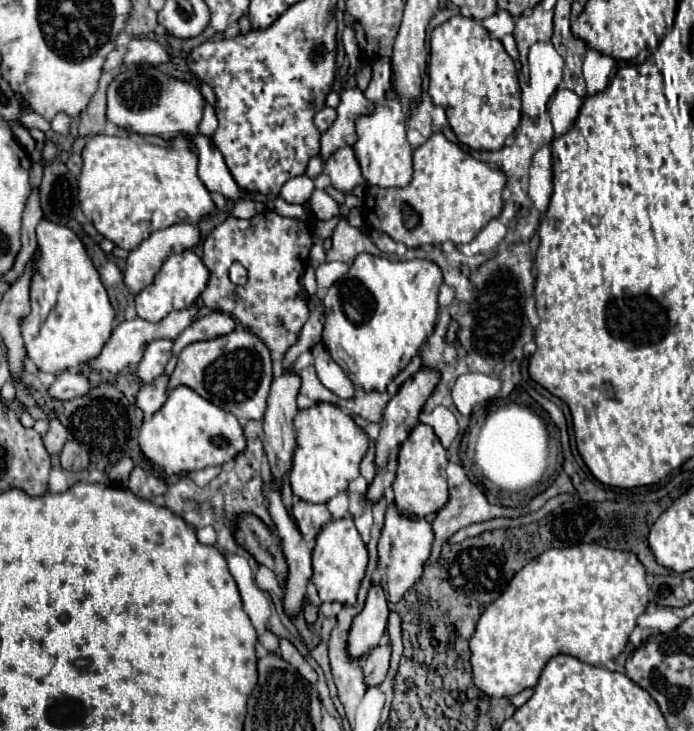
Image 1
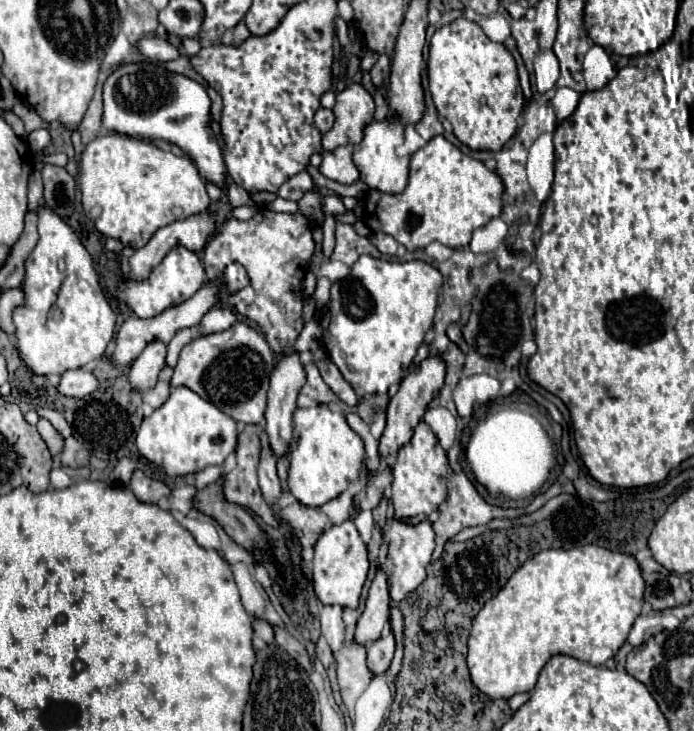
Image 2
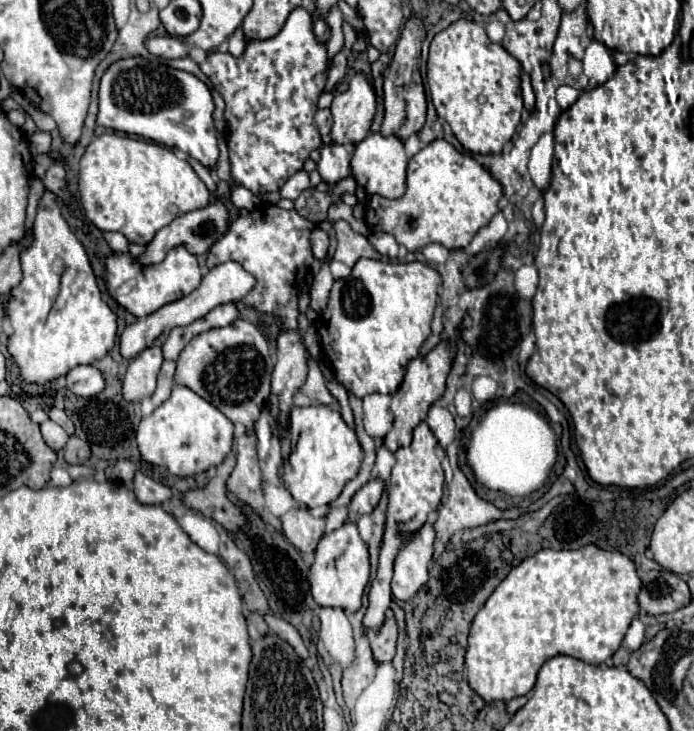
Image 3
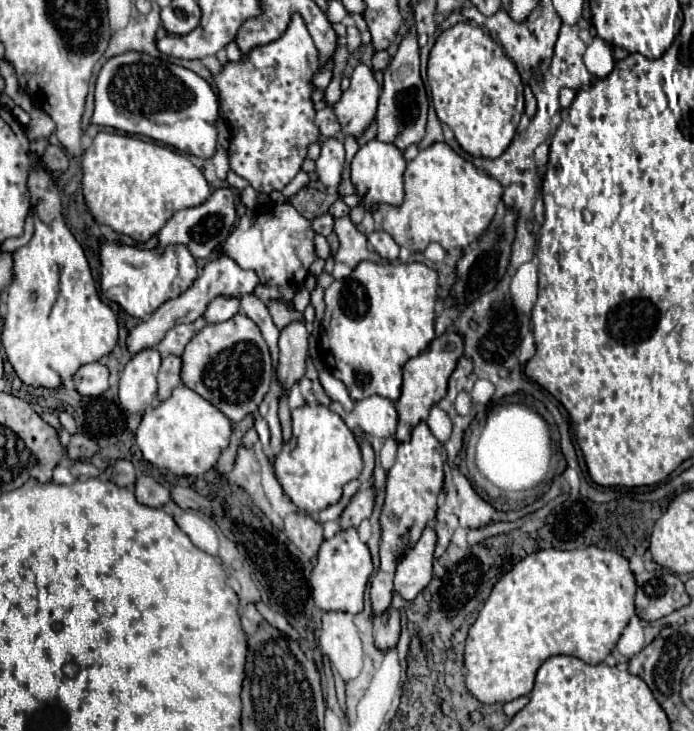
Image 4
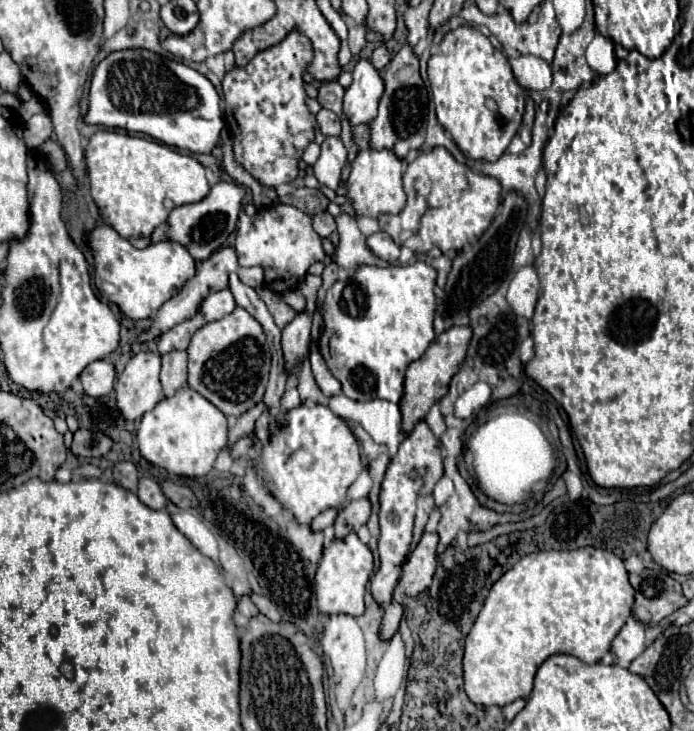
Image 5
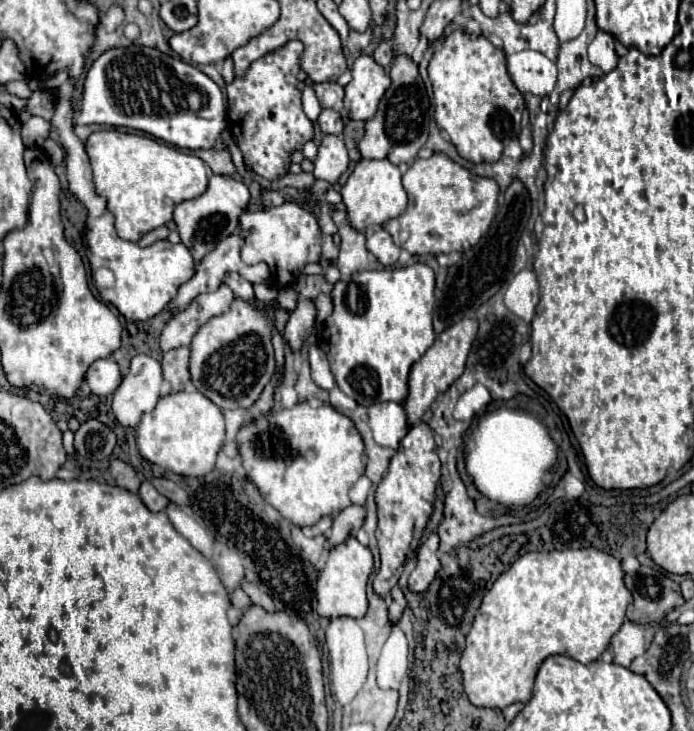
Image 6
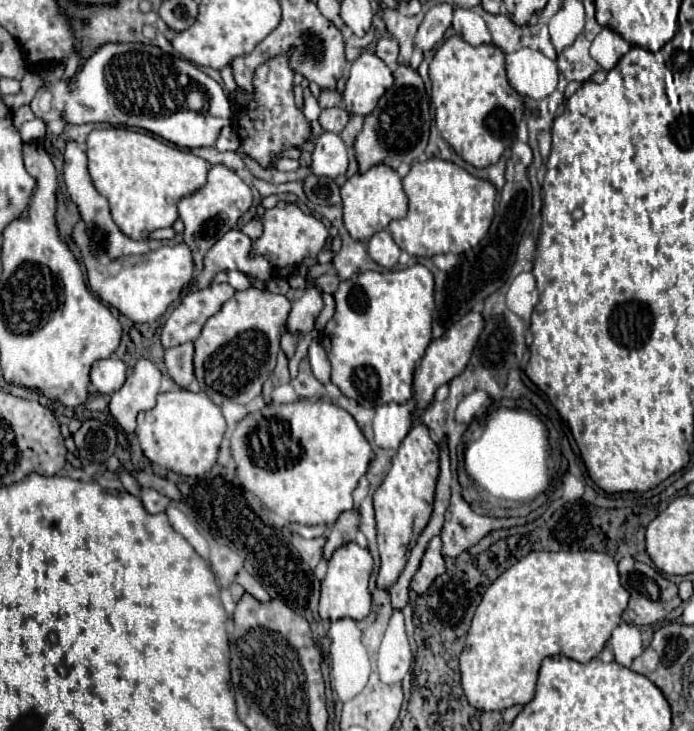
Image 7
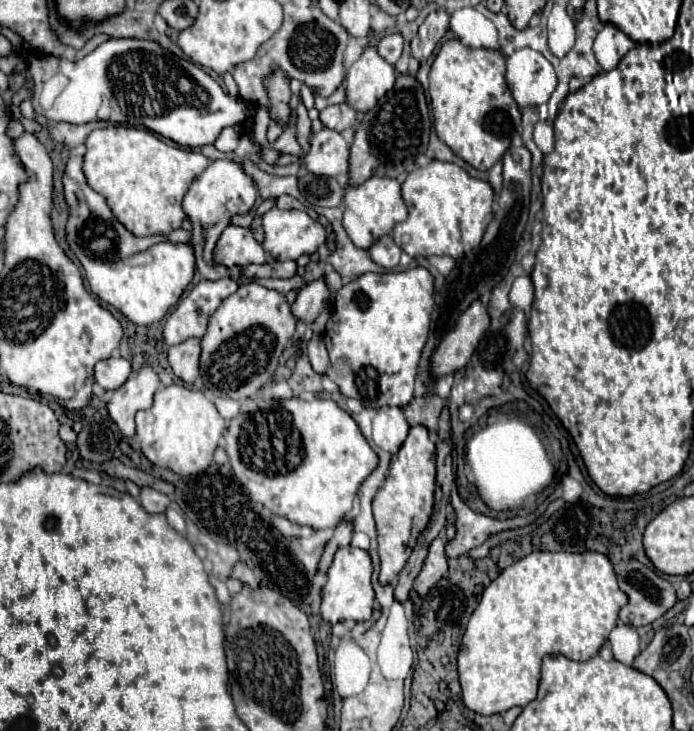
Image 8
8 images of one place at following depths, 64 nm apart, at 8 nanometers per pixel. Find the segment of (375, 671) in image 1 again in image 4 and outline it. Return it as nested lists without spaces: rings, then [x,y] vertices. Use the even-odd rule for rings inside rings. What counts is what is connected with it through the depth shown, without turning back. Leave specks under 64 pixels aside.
[[[386,610],[382,616],[378,616],[378,620],[374,620],[374,644],[378,650],[392,650],[398,642],[400,636],[400,614],[398,610]]]

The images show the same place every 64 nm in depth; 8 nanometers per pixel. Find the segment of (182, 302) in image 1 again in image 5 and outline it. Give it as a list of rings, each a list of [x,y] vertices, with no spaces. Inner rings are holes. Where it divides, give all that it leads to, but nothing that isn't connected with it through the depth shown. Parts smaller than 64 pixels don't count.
[[[110,226],[92,230],[90,240],[96,258],[96,284],[114,284],[116,290],[106,298],[118,304],[118,308],[132,320],[150,318],[166,300],[178,294],[196,272],[194,258],[178,242],[158,242],[138,250]]]

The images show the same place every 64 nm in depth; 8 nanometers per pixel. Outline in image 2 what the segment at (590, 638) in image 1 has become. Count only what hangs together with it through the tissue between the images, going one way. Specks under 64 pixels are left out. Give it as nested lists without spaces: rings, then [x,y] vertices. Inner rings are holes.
[[[596,544],[576,546],[570,550],[542,550],[526,560],[520,570],[512,574],[508,584],[484,604],[478,612],[468,638],[468,668],[474,686],[490,698],[512,698],[520,692],[530,692],[536,686],[544,664],[556,656],[566,654],[602,666],[614,658],[626,642],[628,632],[644,606],[644,578],[634,556],[612,552]]]

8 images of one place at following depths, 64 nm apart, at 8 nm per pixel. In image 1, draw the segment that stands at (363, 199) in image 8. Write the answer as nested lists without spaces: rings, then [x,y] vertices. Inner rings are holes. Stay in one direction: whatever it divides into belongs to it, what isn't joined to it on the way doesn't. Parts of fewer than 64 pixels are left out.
[[[386,98],[382,104],[376,104],[370,114],[356,118],[358,142],[354,144],[356,158],[362,166],[366,180],[382,188],[402,188],[412,178],[412,146],[406,140],[406,114],[398,98]]]

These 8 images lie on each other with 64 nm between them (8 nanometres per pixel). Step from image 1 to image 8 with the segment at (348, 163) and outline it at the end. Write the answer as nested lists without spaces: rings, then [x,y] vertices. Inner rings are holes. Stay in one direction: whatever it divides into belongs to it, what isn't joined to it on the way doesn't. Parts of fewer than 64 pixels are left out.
[[[322,128],[310,140],[310,152],[304,158],[306,170],[322,176],[338,176],[348,172],[350,146],[340,132]]]

